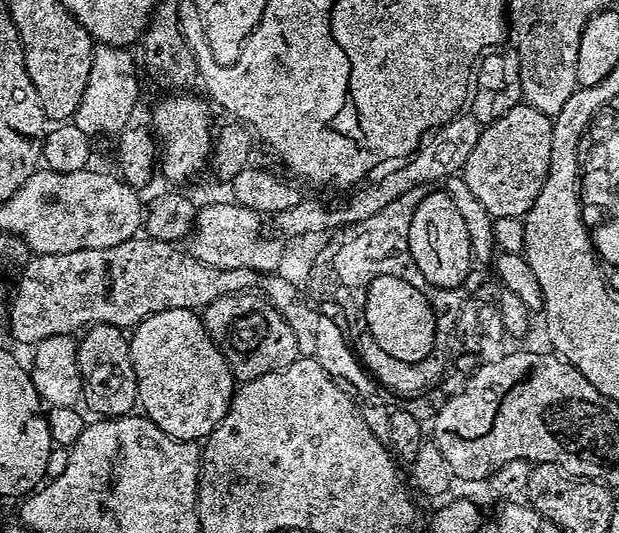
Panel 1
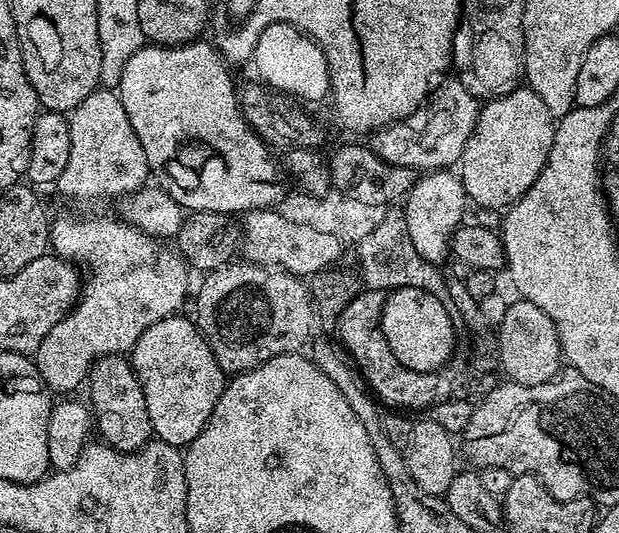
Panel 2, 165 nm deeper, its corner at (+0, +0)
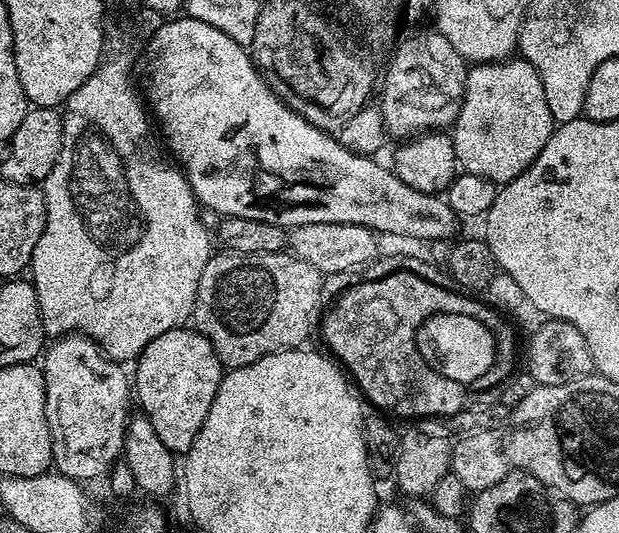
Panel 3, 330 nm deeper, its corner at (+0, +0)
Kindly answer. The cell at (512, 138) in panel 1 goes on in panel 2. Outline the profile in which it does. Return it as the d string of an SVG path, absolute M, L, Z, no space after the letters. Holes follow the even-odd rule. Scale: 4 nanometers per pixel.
M527 86L515 88L510 94L500 96L496 100L489 100L476 113L476 125L466 142L466 150L462 150L458 175L464 195L469 201L473 200L476 208L495 208L507 210L512 203L521 200L534 186L538 174L542 174L542 166L546 166L546 158L550 154L550 146L554 142L556 126L550 110L546 110L546 102L534 94L534 90Z

